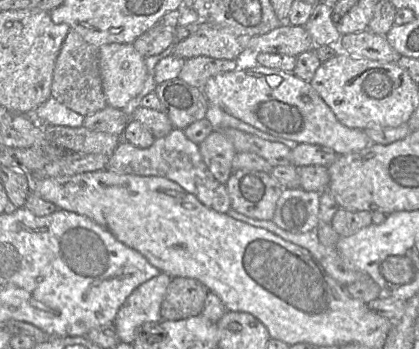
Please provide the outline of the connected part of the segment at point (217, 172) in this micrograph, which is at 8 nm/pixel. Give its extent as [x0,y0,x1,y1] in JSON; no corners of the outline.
[198,131,237,184]

